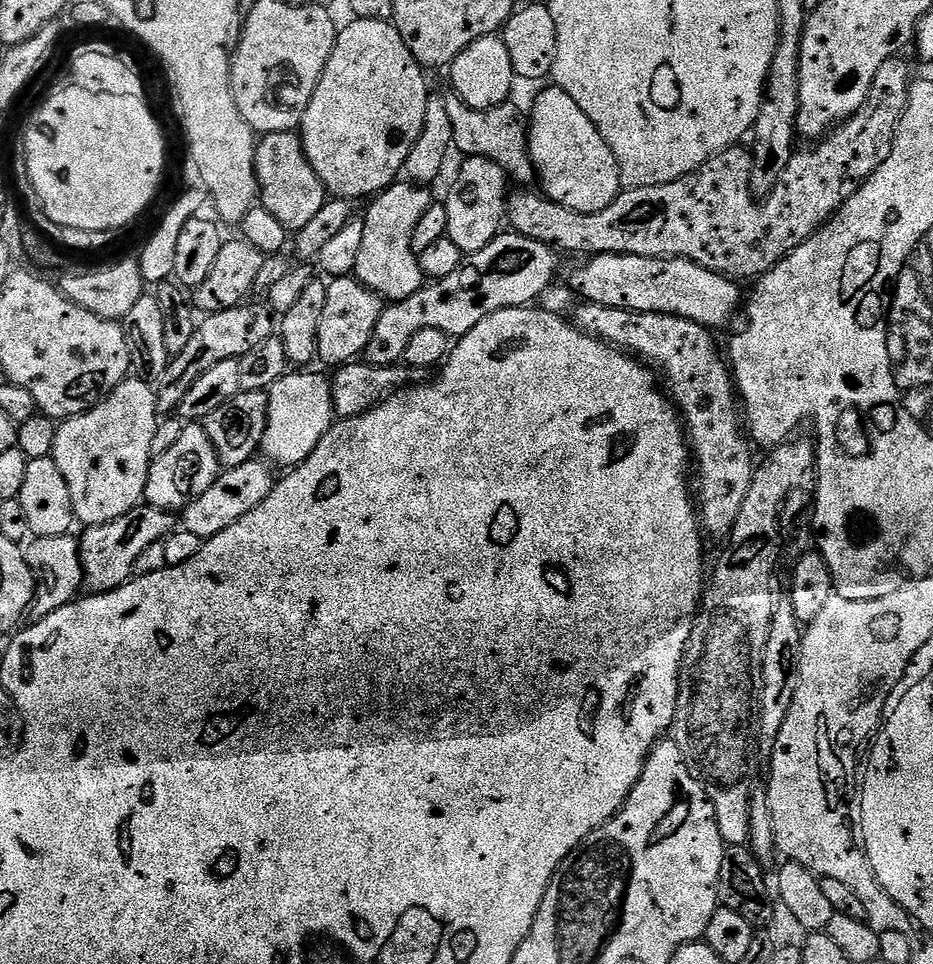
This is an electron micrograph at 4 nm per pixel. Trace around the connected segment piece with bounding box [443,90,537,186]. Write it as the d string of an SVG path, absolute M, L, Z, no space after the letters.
M448 90L443 93L446 104L446 115L450 118L450 130L452 131L452 142L455 151L461 157L481 156L508 173L517 185L528 186L537 179L536 167L530 158L528 149L528 129L526 127L526 116L515 108L512 102L500 104L496 108L487 108L480 112L476 108L466 106L462 98L458 98L455 92Z

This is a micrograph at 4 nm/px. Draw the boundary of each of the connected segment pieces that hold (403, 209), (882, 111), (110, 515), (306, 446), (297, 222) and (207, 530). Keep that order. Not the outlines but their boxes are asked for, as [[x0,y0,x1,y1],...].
[[354,182,434,302],[506,58,910,278],[51,378,158,525],[259,370,334,470],[256,131,326,234],[182,458,274,542]]

